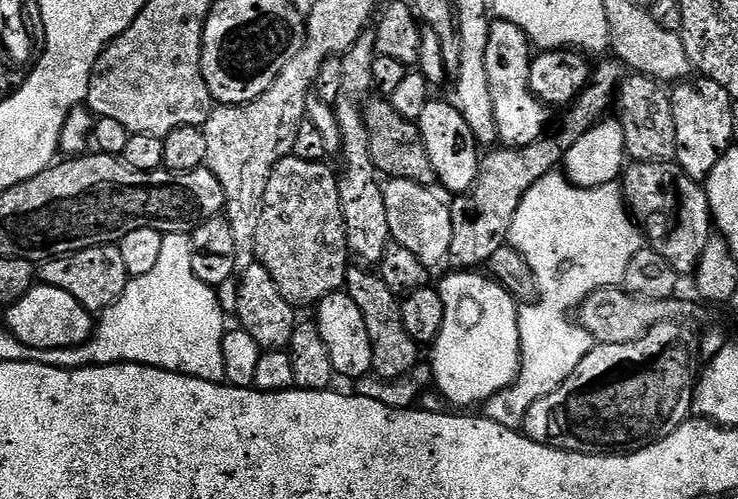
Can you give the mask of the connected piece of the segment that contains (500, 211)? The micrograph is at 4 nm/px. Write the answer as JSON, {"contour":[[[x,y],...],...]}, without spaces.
{"contour":[[[608,58],[599,65],[593,67],[592,77],[588,80],[588,85],[582,89],[579,96],[567,105],[564,116],[564,129],[560,132],[560,140],[553,134],[545,134],[540,139],[530,142],[530,146],[522,146],[521,148],[505,148],[497,147],[495,150],[489,151],[480,162],[480,176],[476,180],[469,192],[461,192],[455,197],[456,201],[451,201],[452,225],[454,226],[454,234],[450,238],[450,250],[448,251],[448,260],[451,267],[456,270],[476,270],[481,266],[487,265],[490,258],[494,258],[494,254],[498,254],[498,250],[502,250],[509,243],[508,235],[512,229],[514,222],[514,214],[518,214],[518,206],[522,202],[522,198],[526,198],[526,194],[530,190],[530,186],[534,186],[534,182],[538,182],[543,176],[555,173],[561,167],[564,154],[570,150],[570,146],[574,142],[578,142],[578,138],[582,138],[582,134],[586,134],[591,128],[595,128],[600,123],[604,112],[613,107],[616,90],[619,88],[626,75],[624,64],[615,58]]]}

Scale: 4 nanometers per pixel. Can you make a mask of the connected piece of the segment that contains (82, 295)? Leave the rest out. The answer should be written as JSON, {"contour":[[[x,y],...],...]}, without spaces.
{"contour":[[[99,244],[93,248],[71,252],[69,256],[55,256],[52,260],[43,261],[38,268],[39,283],[66,290],[66,294],[71,294],[87,312],[93,314],[102,314],[114,302],[118,302],[129,279],[122,250],[116,244]]]}

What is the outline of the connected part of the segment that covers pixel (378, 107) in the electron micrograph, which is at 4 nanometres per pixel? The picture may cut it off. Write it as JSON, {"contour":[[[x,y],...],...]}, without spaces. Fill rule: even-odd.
{"contour":[[[369,99],[364,106],[364,121],[370,138],[370,158],[381,177],[418,182],[427,188],[432,188],[437,183],[430,154],[426,154],[424,143],[420,140],[419,127],[413,121],[402,118],[402,114],[394,110],[391,99]]]}

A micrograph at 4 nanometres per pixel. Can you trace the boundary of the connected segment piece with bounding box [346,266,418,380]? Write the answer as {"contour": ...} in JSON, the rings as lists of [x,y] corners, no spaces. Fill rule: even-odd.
{"contour":[[[360,266],[349,267],[346,291],[350,298],[354,298],[354,302],[358,302],[358,310],[362,310],[366,318],[366,334],[370,334],[372,347],[372,372],[383,380],[406,375],[418,363],[418,345],[410,338],[410,334],[406,334],[404,324],[400,321],[400,300],[397,293],[391,292],[375,271]]]}

